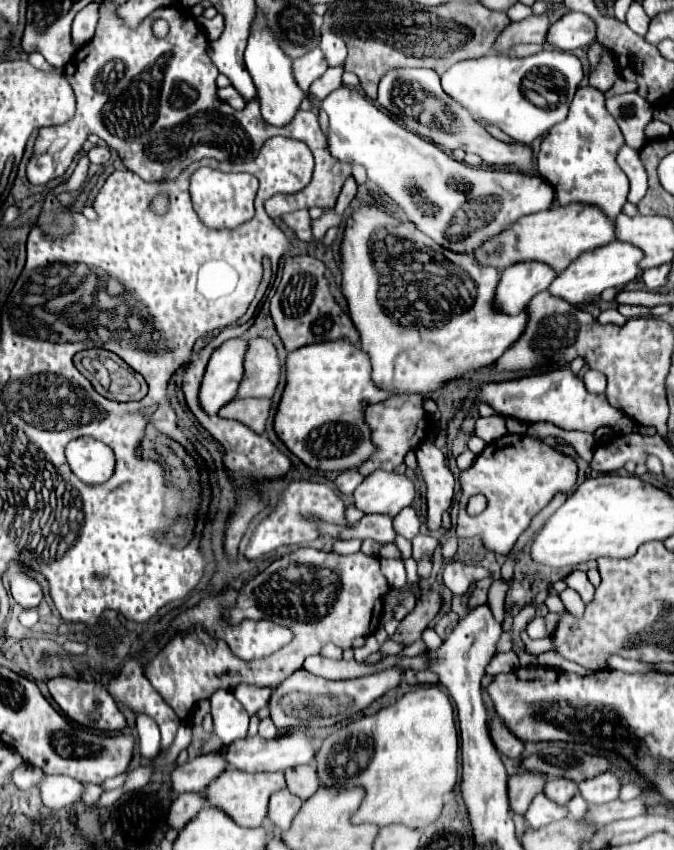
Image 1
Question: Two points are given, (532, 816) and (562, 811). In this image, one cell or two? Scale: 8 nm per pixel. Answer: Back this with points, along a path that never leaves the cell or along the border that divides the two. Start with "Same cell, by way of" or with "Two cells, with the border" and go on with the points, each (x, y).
Same cell, by way of (547, 810)

